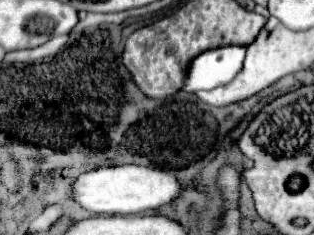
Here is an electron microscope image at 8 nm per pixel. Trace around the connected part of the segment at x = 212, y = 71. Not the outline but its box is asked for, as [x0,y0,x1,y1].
[182,45,246,93]

